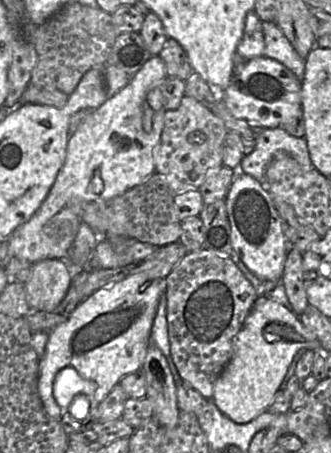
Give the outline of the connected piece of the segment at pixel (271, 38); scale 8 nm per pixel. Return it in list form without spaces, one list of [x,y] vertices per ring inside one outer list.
[[[262,21],[262,29],[265,42],[264,57],[280,62],[302,81],[305,74],[305,59],[300,57],[275,22]]]

